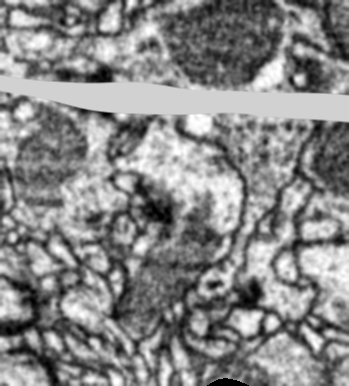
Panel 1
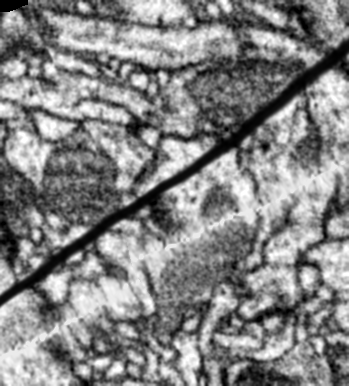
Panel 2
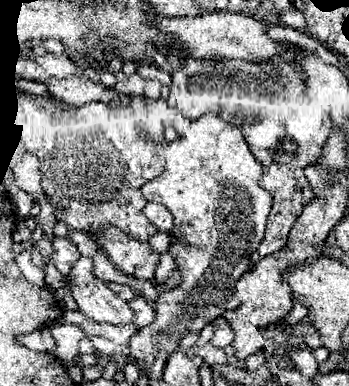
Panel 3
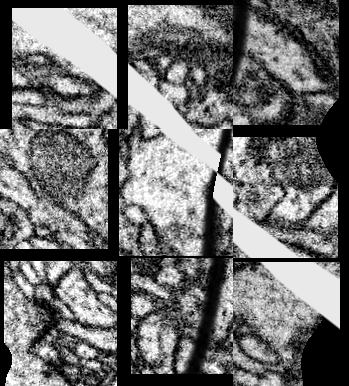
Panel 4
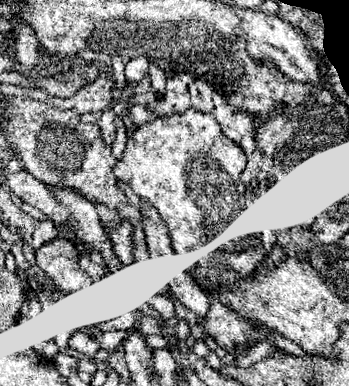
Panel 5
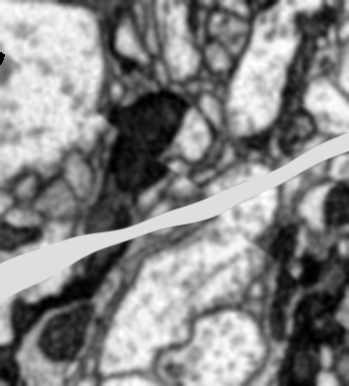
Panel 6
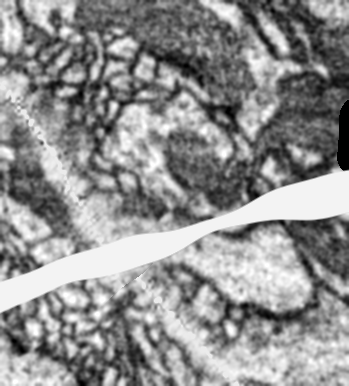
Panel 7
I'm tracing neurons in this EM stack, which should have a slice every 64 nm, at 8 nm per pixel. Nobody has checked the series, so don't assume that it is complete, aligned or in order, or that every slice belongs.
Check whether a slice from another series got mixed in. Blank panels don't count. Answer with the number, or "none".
6

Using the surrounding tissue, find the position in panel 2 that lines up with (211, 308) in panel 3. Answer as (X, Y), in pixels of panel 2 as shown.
(208, 278)

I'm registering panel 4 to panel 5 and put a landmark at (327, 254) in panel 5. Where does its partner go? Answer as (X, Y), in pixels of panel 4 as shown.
(296, 224)

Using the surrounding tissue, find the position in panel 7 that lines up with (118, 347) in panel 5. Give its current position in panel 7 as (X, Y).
(116, 327)

